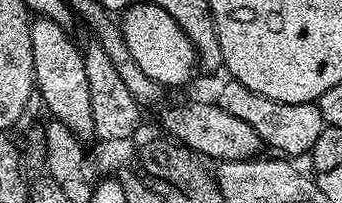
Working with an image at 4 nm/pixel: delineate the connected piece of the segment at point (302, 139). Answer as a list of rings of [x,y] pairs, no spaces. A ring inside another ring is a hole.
[[[232,79],[226,80],[226,85],[218,91],[215,97],[215,104],[223,111],[235,115],[235,119],[240,119],[242,123],[248,123],[255,133],[259,135],[261,141],[281,155],[288,155],[297,159],[297,156],[307,155],[311,147],[315,147],[315,139],[319,139],[319,131],[323,131],[325,120],[321,114],[320,104],[317,103],[279,103],[275,99],[267,99],[267,95],[259,95],[259,91],[251,91],[251,87],[243,87],[243,83]]]

